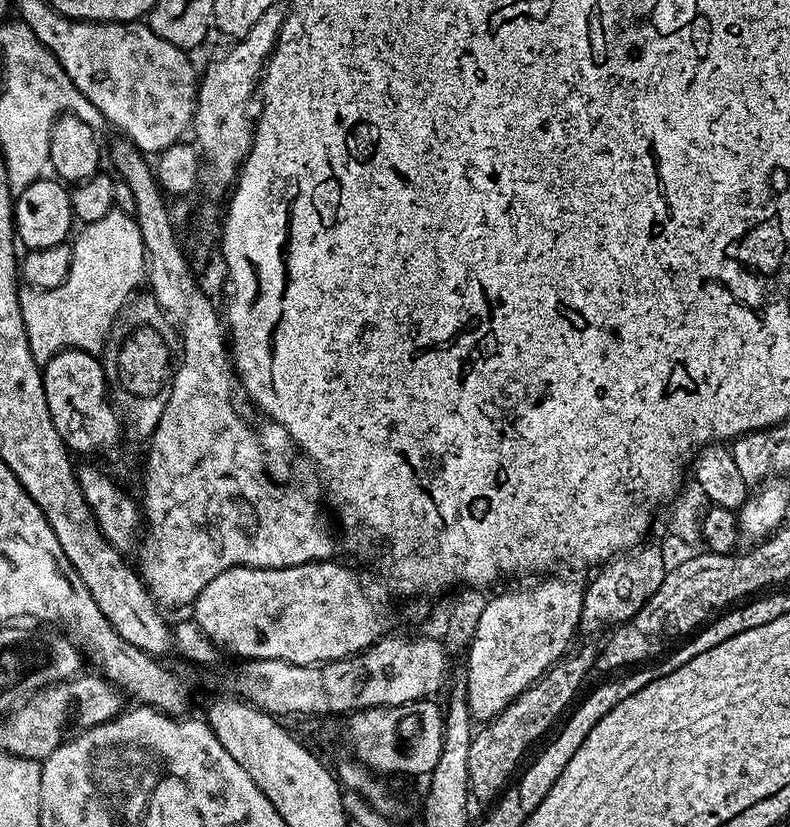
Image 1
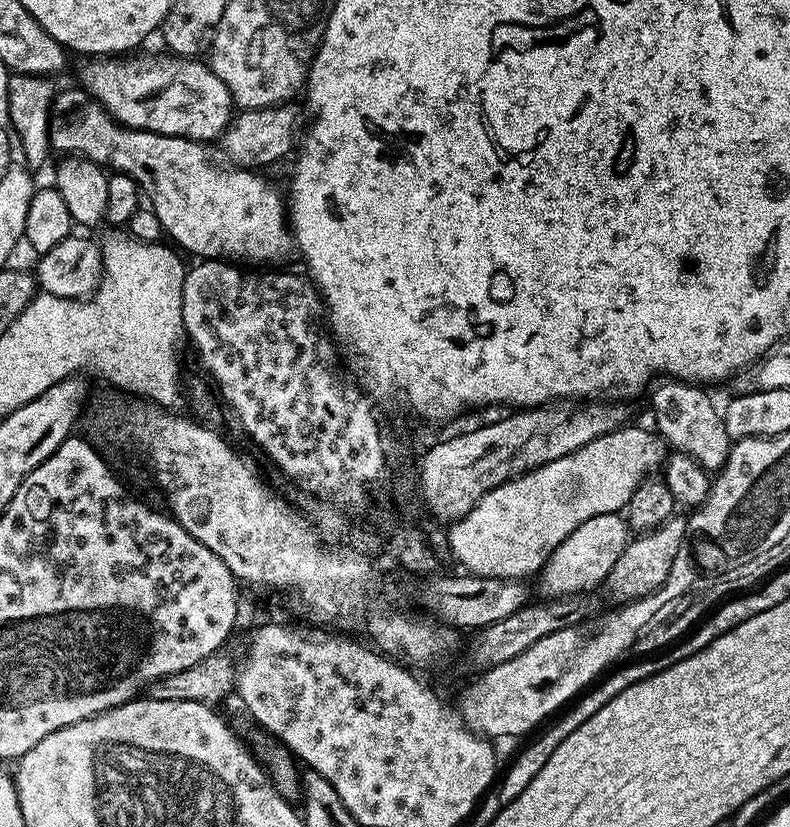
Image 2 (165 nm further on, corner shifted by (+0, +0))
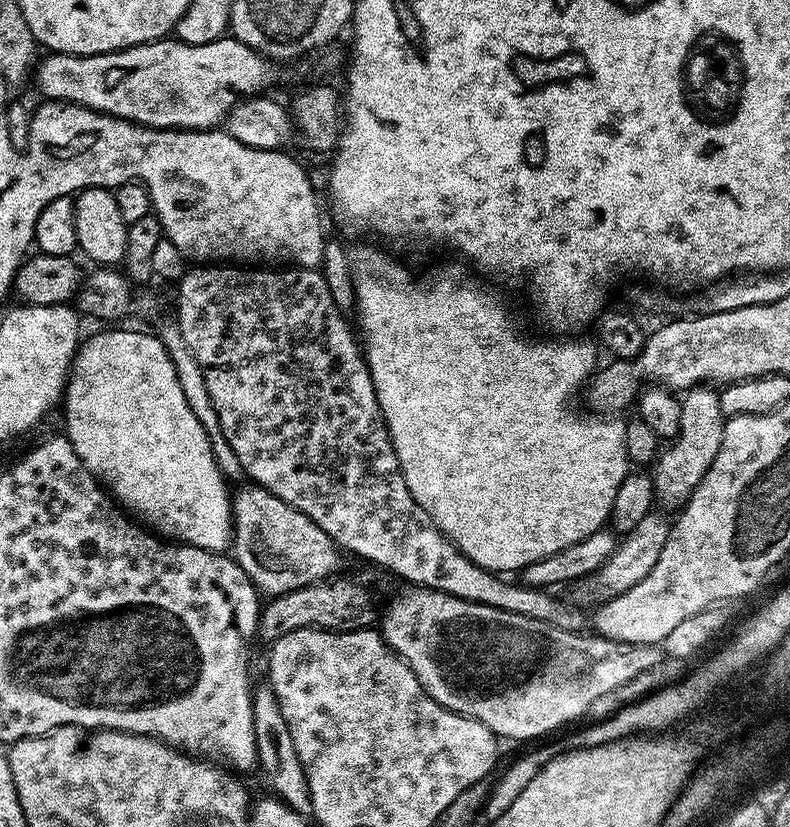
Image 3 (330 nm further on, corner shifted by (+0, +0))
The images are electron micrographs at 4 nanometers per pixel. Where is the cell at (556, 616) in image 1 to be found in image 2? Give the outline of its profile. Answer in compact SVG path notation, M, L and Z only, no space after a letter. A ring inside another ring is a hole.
M619 512L598 514L594 518L586 518L570 538L566 538L545 560L538 572L540 588L548 598L558 596L574 596L587 593L587 588L596 588L605 583L622 550L626 550L630 539L627 519Z

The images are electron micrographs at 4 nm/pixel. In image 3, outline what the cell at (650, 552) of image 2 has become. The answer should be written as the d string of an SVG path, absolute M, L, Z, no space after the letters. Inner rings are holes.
M697 386L687 389L679 397L680 430L669 443L673 444L659 453L654 464L656 472L654 471L652 476L654 500L661 509L679 510L685 507L692 497L693 490L704 476L704 471L708 469L710 462L714 462L714 454L718 454L718 446L722 442L724 433L726 412L722 407L721 397L720 400L716 397L715 390L717 391L712 386Z

